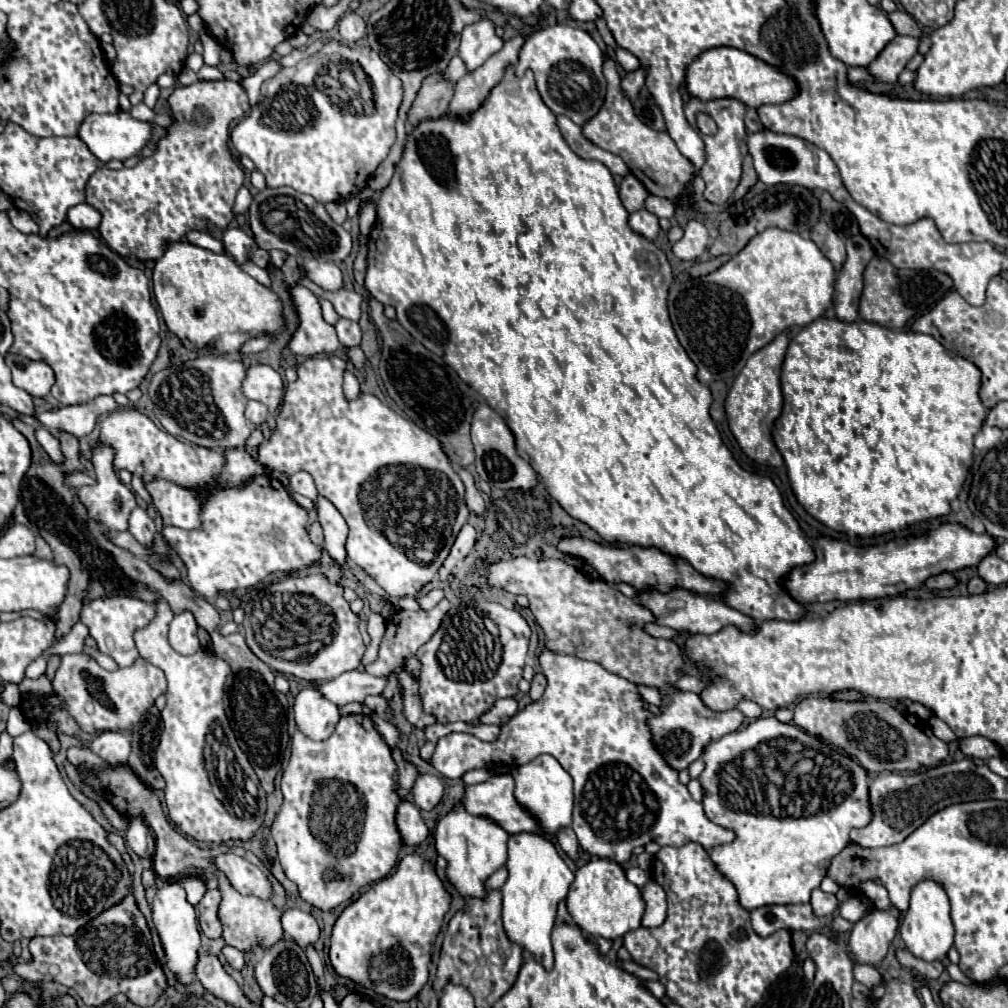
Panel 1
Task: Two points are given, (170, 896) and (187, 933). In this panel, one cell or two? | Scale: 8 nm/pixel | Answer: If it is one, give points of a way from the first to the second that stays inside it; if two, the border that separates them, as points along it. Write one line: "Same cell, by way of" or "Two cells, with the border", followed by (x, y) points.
Same cell, by way of (175, 916)

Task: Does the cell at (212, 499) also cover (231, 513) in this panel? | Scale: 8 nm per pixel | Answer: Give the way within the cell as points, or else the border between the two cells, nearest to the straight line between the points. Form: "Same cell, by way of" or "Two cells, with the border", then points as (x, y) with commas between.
Same cell, by way of (230, 508)

